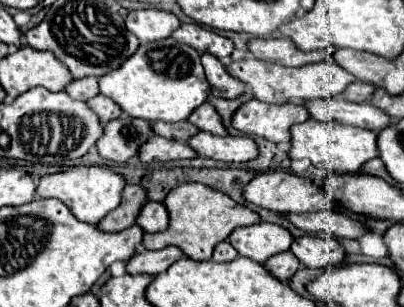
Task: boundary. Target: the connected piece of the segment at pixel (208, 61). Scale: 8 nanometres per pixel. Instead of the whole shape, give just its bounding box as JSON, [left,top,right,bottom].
[201,53,245,99]

